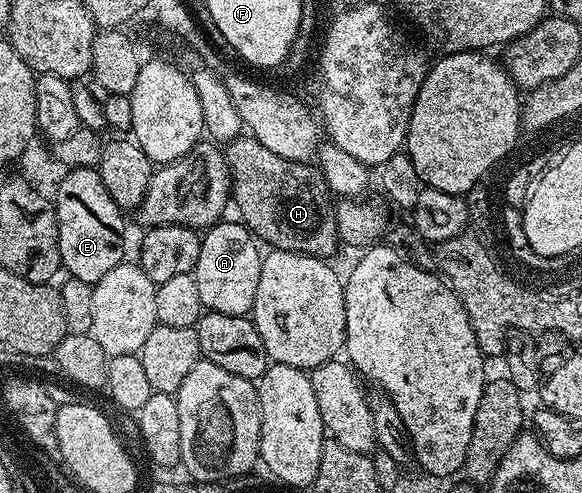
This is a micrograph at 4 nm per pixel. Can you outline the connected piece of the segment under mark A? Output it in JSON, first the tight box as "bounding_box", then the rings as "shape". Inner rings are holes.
{"bounding_box":[192,221,263,316],"shape":[[[219,221],[214,224],[213,227],[209,228],[201,236],[202,244],[200,245],[200,257],[196,257],[196,265],[192,272],[194,280],[196,281],[196,289],[200,289],[200,301],[202,302],[203,308],[206,311],[215,311],[216,313],[228,313],[229,315],[245,315],[249,316],[254,310],[254,302],[256,301],[256,285],[260,285],[260,269],[262,268],[262,256],[263,252],[258,251],[260,248],[259,240],[251,234],[249,228],[245,223],[241,221],[235,221],[235,223],[226,223],[227,221]]]}

